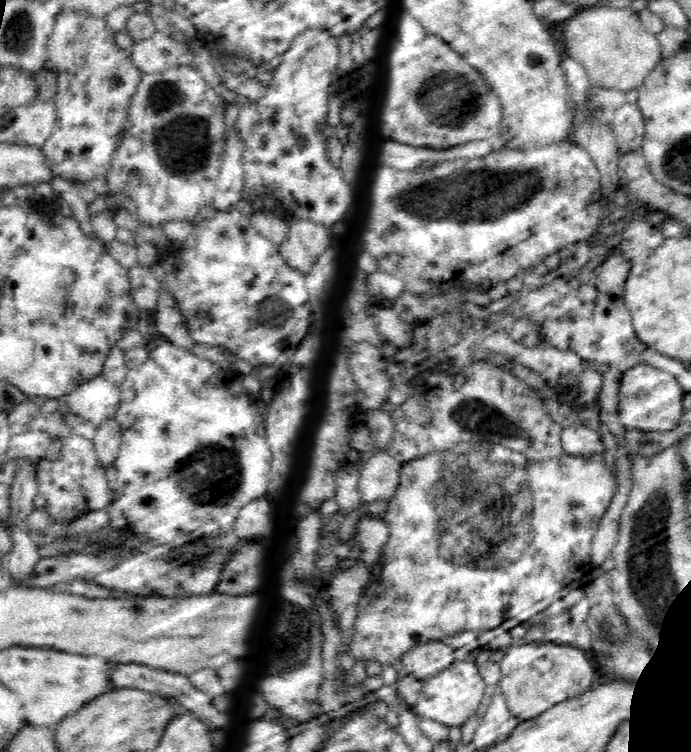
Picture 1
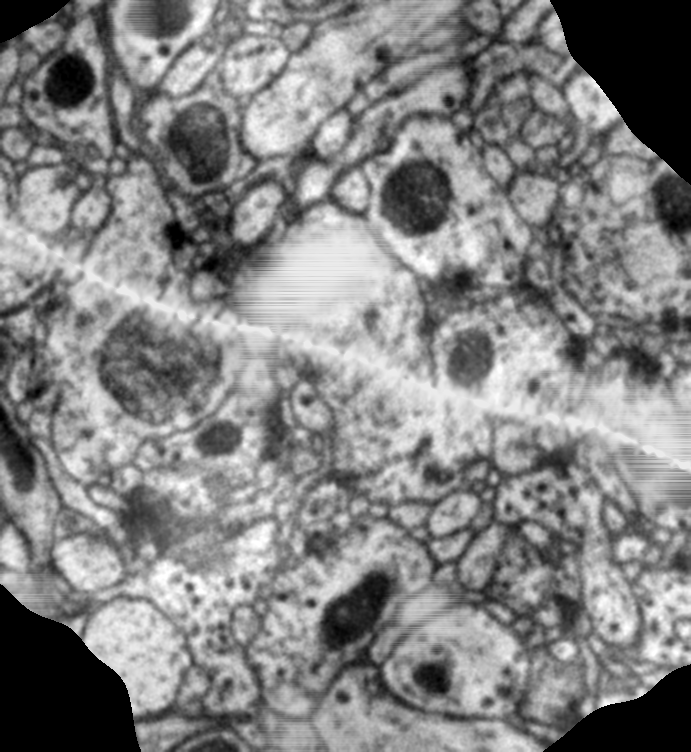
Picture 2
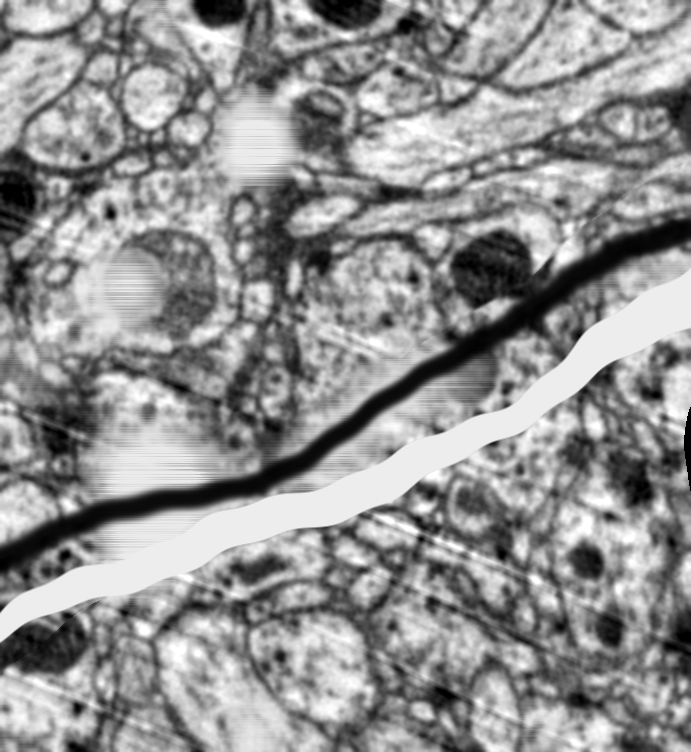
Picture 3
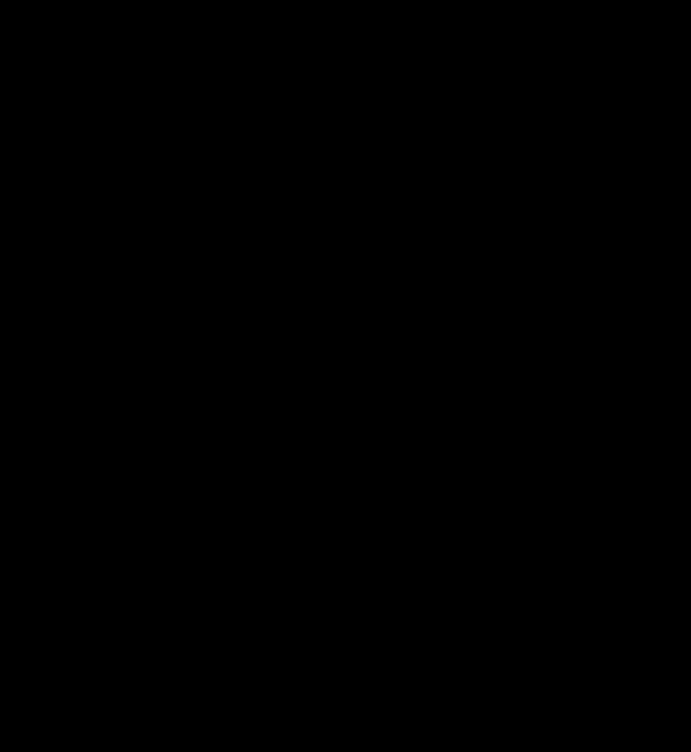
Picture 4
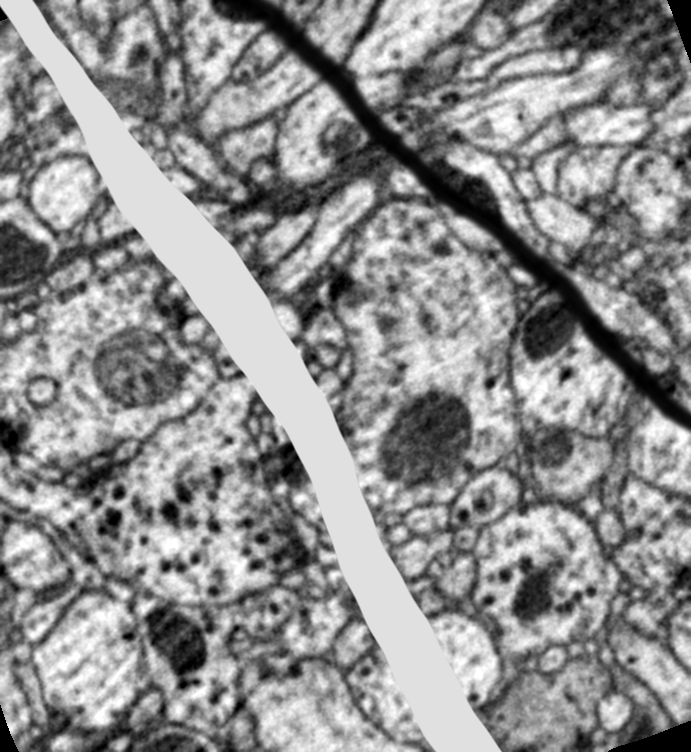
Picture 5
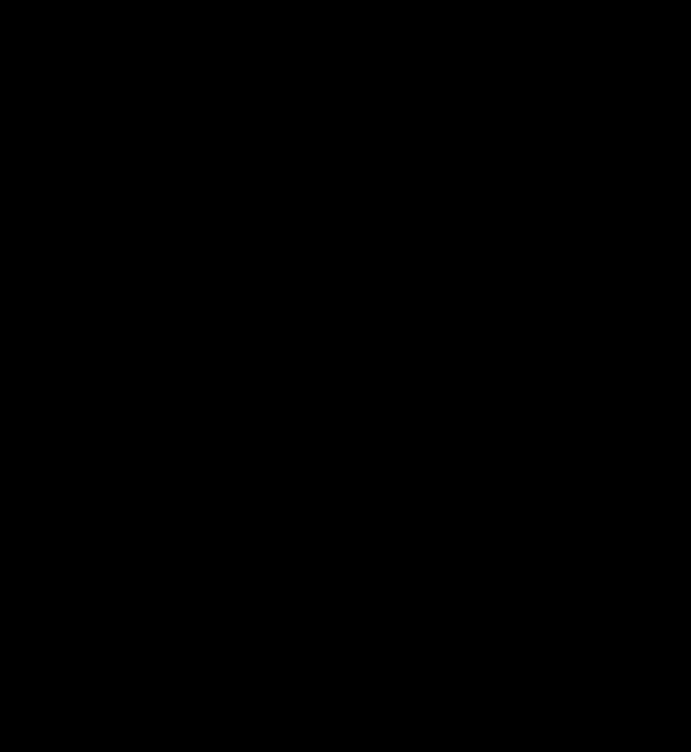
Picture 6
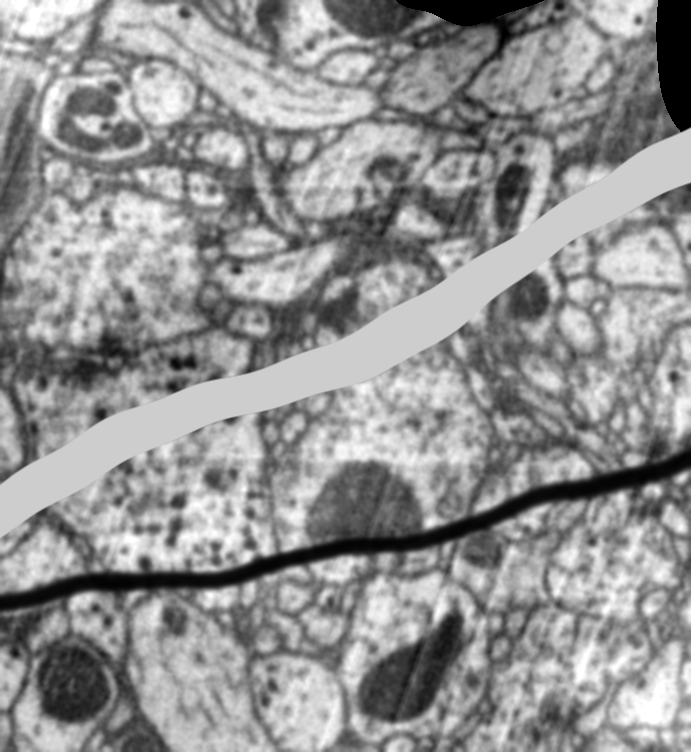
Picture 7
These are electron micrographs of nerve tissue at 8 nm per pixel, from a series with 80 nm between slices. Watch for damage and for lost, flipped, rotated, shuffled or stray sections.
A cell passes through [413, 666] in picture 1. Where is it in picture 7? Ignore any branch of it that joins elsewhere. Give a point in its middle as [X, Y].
[218, 147]

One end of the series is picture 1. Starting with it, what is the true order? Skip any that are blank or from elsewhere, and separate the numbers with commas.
1, 2, 3, 5, 7

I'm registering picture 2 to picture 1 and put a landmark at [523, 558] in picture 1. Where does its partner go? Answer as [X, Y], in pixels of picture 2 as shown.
[93, 351]

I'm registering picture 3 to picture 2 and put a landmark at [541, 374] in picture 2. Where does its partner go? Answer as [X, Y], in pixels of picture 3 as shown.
[535, 447]

